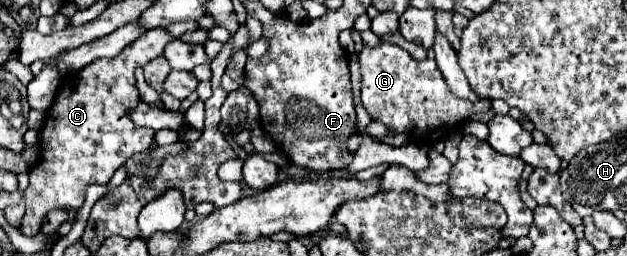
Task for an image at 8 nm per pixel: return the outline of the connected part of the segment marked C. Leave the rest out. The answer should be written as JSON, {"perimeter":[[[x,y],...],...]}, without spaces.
{"perimeter":[[[148,30],[136,42],[128,44],[116,58],[96,60],[96,62],[92,62],[94,66],[86,66],[80,72],[76,72],[72,76],[66,76],[66,80],[62,82],[62,88],[58,90],[58,96],[56,96],[52,108],[48,110],[50,118],[46,118],[44,128],[40,132],[40,136],[42,136],[42,140],[40,140],[42,160],[36,168],[30,170],[30,186],[24,192],[26,214],[24,214],[24,220],[22,220],[22,226],[20,226],[20,232],[24,236],[36,236],[40,232],[44,216],[50,210],[66,208],[66,206],[78,210],[86,200],[86,188],[90,184],[106,186],[110,182],[110,178],[114,176],[114,172],[132,154],[146,152],[150,148],[154,132],[148,130],[148,128],[136,126],[128,116],[128,112],[140,102],[140,94],[138,94],[138,88],[136,88],[136,80],[134,80],[134,68],[142,68],[144,64],[148,64],[156,56],[162,56],[164,46],[170,40],[174,40],[174,36],[168,34],[166,30]]]}

